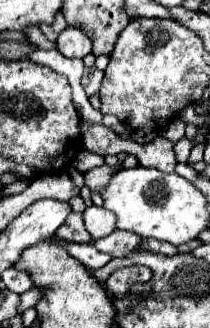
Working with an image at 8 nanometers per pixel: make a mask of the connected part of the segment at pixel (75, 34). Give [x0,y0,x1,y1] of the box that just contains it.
[57,27,91,59]

